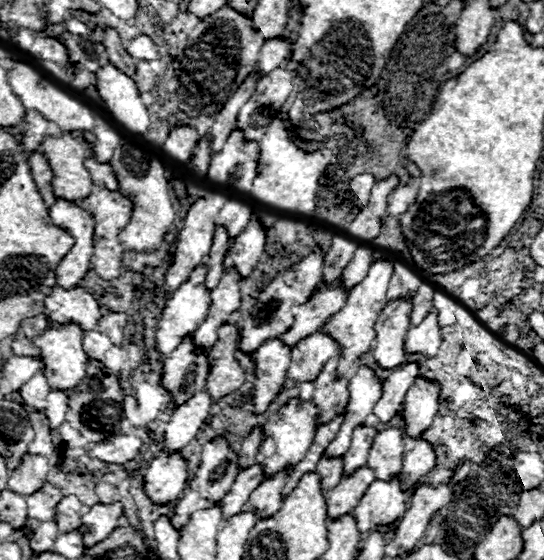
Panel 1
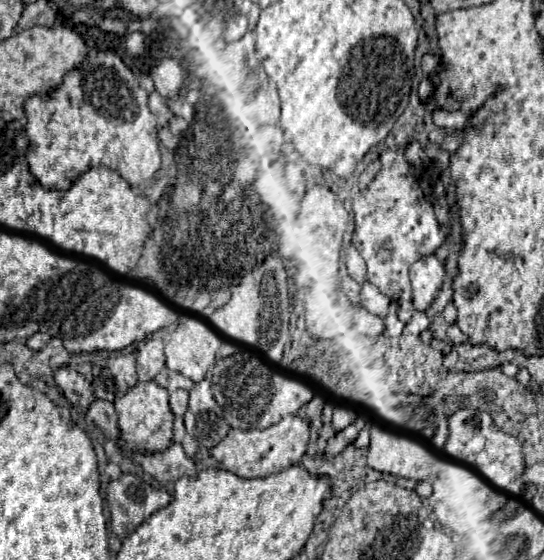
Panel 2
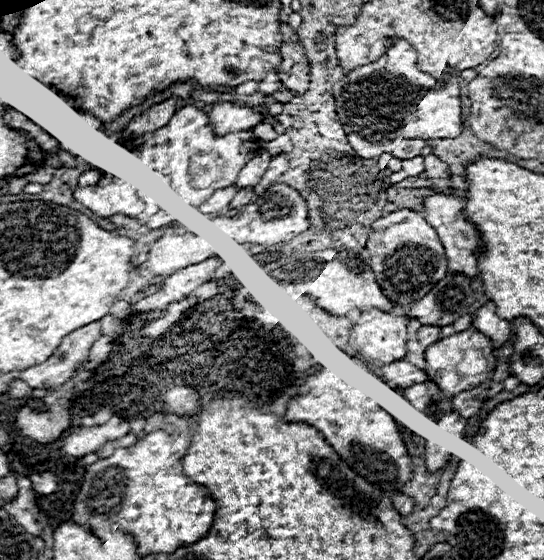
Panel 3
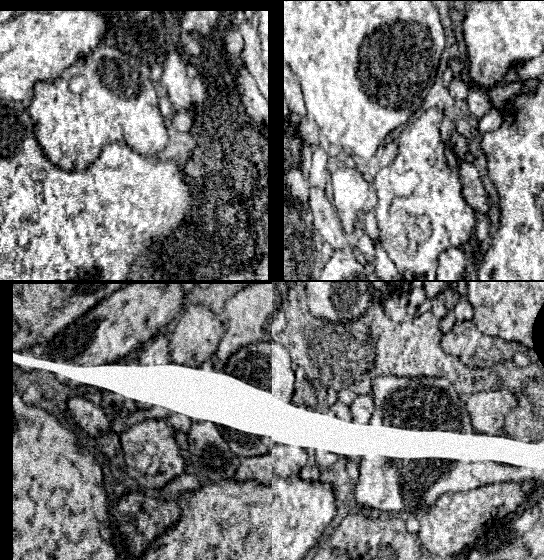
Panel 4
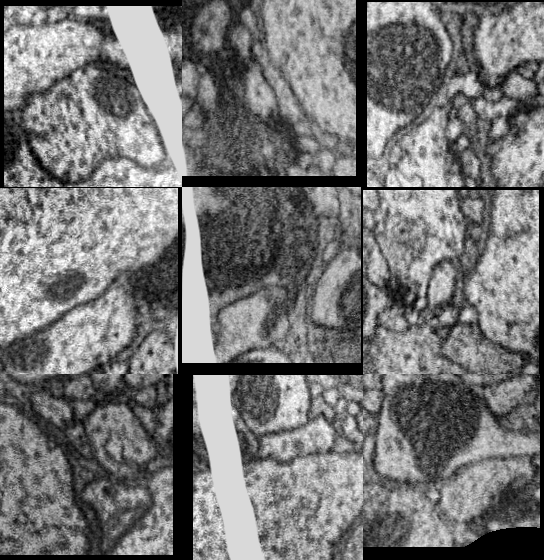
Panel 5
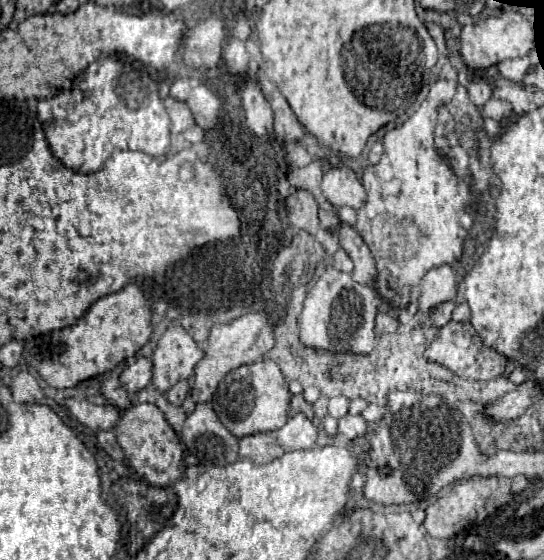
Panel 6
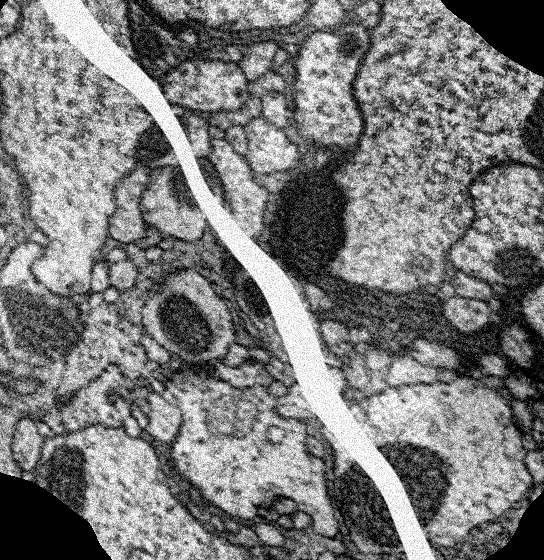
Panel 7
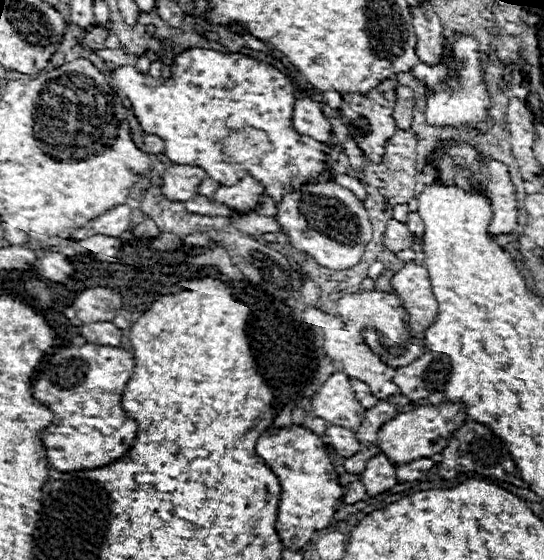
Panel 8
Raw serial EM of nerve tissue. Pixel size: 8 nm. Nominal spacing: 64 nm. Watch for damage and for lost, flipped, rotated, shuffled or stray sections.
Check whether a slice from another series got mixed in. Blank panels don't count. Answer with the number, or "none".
1

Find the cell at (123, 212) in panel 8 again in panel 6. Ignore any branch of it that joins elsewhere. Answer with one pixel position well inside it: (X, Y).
(287, 129)

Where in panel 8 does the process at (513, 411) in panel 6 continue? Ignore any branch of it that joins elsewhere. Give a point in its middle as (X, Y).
(429, 28)

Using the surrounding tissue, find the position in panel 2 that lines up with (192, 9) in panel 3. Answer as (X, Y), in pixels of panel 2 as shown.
(537, 262)

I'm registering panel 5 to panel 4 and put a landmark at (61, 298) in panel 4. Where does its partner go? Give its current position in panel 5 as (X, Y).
(22, 306)

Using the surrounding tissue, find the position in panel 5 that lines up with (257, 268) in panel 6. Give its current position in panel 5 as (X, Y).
(268, 254)

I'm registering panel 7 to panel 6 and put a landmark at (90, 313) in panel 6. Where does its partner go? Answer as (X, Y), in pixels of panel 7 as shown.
(354, 105)

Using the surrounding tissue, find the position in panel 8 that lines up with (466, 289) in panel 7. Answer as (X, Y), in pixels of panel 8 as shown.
(105, 330)

